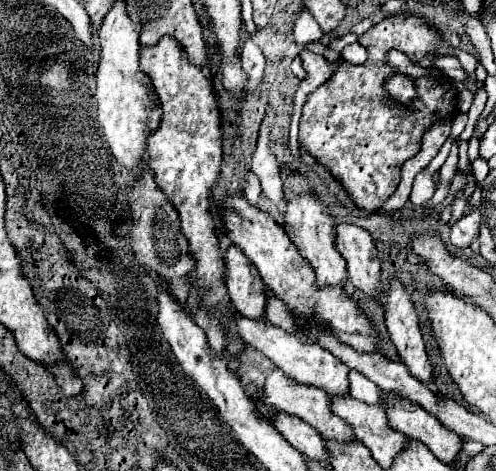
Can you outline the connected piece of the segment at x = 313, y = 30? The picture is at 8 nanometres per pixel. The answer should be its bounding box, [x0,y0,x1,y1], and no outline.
[294,10,324,48]

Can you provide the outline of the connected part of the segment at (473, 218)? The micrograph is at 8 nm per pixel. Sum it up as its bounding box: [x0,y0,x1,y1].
[450,210,480,248]

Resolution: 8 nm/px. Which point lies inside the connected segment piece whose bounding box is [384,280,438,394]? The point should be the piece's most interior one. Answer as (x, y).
(401, 319)

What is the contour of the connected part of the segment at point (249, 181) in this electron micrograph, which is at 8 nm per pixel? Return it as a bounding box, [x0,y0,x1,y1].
[244,172,260,204]

